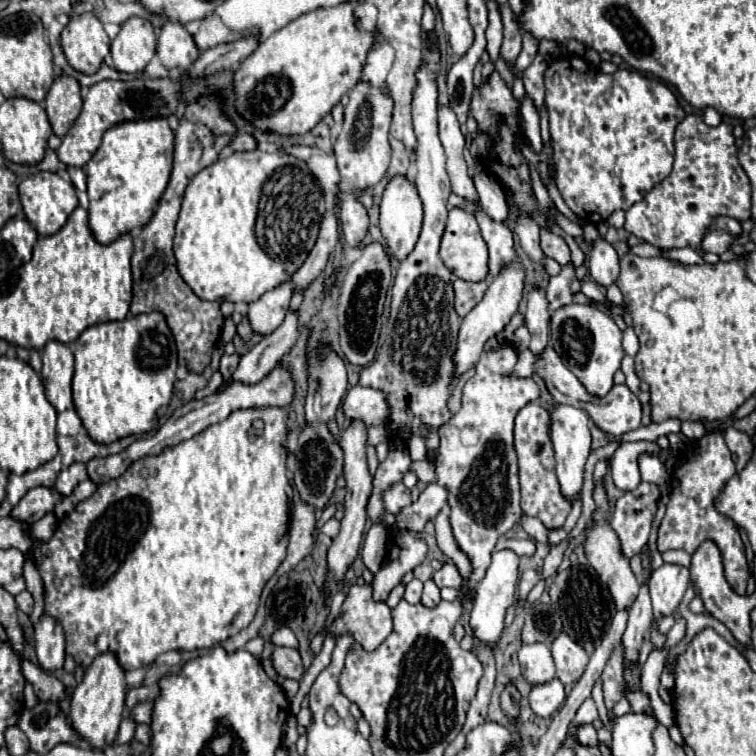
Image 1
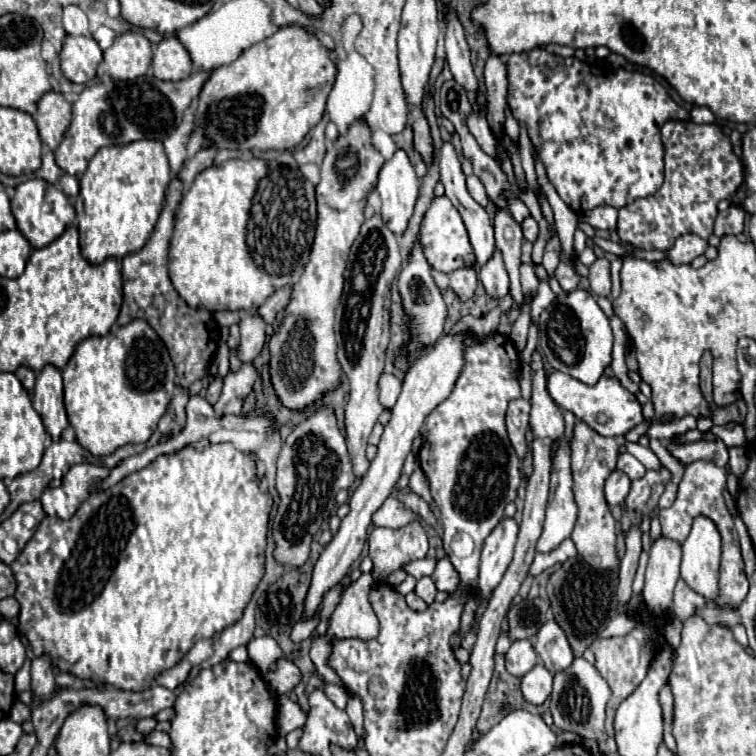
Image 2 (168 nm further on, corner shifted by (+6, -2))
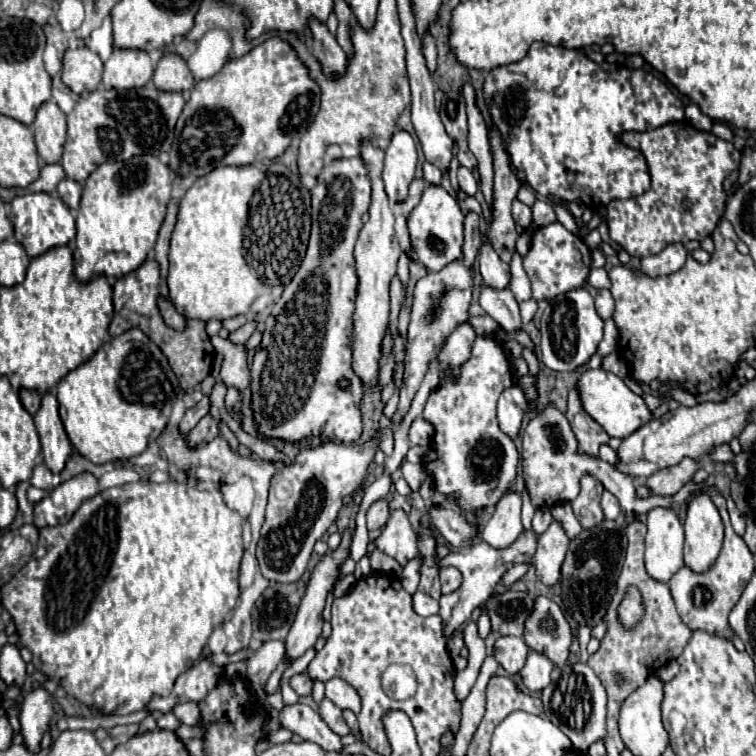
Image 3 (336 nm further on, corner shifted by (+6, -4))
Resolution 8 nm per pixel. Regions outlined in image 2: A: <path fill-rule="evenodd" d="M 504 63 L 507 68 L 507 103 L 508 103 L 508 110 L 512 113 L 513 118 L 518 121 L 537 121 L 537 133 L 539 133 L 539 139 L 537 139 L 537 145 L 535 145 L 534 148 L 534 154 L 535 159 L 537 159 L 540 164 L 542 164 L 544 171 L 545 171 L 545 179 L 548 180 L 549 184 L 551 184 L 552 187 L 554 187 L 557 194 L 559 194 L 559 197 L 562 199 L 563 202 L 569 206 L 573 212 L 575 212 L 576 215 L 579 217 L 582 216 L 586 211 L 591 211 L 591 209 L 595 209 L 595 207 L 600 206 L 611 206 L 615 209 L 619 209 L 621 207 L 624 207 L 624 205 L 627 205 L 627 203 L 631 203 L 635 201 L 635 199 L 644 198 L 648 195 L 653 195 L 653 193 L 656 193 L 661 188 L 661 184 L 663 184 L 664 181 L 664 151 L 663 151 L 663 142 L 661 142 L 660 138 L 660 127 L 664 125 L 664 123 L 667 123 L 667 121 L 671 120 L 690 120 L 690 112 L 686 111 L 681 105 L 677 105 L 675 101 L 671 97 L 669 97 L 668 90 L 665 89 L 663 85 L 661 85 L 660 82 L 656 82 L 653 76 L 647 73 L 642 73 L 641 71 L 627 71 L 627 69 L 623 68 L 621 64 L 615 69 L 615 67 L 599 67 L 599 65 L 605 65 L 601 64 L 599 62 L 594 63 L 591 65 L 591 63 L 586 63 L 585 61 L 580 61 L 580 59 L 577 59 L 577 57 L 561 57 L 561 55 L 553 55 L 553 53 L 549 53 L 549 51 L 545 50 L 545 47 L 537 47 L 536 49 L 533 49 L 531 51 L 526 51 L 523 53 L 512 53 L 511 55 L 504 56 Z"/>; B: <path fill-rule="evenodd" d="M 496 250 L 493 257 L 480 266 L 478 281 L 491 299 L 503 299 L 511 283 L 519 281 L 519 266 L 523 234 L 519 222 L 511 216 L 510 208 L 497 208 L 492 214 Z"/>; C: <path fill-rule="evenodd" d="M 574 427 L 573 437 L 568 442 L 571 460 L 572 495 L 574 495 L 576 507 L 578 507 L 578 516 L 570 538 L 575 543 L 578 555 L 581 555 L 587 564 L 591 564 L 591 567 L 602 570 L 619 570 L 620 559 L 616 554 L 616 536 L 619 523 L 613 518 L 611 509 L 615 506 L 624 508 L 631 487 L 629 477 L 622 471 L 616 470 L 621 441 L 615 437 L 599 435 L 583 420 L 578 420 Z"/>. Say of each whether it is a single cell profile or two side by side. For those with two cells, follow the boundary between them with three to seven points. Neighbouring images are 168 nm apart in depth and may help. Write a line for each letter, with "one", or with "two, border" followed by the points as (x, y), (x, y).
A: one
B: two, border (496, 250), (499, 252), (504, 268), (509, 276)
C: two, border (615, 469), (603, 484), (603, 498), (610, 509)

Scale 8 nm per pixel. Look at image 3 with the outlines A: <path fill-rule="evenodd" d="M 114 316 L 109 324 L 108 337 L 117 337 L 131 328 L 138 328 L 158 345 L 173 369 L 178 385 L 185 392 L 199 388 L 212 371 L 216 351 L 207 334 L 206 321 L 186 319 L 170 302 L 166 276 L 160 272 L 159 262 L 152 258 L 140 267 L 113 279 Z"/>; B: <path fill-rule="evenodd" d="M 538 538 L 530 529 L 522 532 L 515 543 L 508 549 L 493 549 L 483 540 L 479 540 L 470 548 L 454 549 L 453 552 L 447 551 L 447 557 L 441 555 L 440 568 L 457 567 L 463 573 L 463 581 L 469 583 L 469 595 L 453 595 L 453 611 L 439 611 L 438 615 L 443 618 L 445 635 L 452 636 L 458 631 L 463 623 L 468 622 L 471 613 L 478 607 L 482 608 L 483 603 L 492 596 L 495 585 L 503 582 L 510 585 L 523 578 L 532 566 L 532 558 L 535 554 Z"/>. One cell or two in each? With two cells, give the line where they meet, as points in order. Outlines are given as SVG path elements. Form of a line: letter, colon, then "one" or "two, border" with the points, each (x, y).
A: two, border (169, 300), (162, 297), (158, 301), (162, 318), (175, 329), (183, 328), (186, 319)
B: two, border (531, 560), (515, 563), (499, 579), (500, 581)

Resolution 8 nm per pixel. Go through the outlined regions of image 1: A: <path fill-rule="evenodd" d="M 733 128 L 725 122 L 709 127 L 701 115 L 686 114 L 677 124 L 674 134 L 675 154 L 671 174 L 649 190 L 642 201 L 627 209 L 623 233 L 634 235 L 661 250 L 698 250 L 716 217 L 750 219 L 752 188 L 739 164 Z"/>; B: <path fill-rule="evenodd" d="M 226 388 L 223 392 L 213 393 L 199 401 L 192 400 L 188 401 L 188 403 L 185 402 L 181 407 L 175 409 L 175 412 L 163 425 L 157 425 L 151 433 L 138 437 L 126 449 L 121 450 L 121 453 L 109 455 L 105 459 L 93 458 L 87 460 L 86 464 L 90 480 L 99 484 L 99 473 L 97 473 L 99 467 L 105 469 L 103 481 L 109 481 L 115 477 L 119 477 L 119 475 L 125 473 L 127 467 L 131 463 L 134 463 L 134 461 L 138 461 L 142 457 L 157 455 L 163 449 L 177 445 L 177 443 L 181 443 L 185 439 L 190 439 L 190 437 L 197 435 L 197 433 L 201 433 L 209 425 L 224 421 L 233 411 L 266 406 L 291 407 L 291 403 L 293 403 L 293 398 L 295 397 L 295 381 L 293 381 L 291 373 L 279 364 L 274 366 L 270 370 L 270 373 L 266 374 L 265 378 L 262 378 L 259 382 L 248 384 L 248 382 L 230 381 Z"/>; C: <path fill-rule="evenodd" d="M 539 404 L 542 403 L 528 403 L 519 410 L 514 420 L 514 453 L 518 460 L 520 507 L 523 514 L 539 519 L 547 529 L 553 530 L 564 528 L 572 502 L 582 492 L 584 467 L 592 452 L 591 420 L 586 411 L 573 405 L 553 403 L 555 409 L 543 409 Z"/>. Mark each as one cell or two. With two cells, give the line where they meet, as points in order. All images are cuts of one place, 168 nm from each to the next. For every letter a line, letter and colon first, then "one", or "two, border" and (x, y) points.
A: one
B: one
C: two, border (550, 409), (549, 436), (555, 459), (555, 473), (560, 491), (573, 500)

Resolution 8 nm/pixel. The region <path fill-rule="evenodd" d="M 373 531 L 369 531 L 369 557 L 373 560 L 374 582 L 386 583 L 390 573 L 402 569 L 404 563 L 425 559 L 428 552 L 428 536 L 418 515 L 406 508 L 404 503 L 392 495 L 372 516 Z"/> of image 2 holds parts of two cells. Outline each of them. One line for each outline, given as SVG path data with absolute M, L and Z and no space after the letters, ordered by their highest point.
M392 495L385 499L385 502L372 516L374 527L398 528L405 527L412 520L418 520L418 515L411 509L406 508L404 503Z
M420 519L412 520L405 527L395 529L376 527L373 531L369 531L368 542L369 557L373 560L372 576L374 582L379 583L386 583L388 575L397 569L402 569L404 563L425 559L428 552L428 536Z

